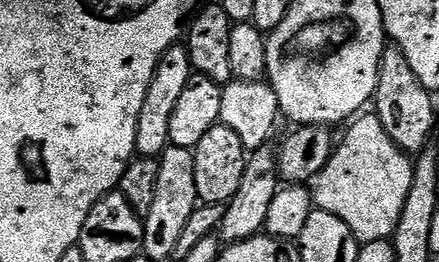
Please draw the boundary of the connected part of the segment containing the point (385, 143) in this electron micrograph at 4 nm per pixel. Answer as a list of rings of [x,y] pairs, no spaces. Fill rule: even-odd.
[[[361,115],[353,119],[347,128],[344,141],[335,145],[328,164],[315,178],[311,189],[312,199],[319,211],[334,214],[334,218],[342,218],[357,240],[388,240],[395,237],[396,227],[410,194],[413,161],[409,153],[402,151],[392,141],[379,116]]]

